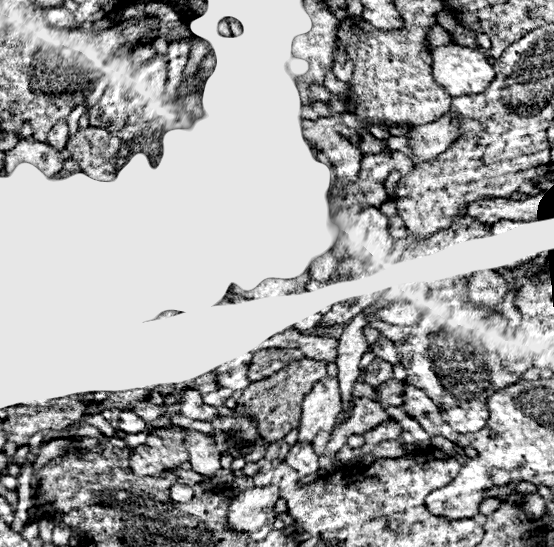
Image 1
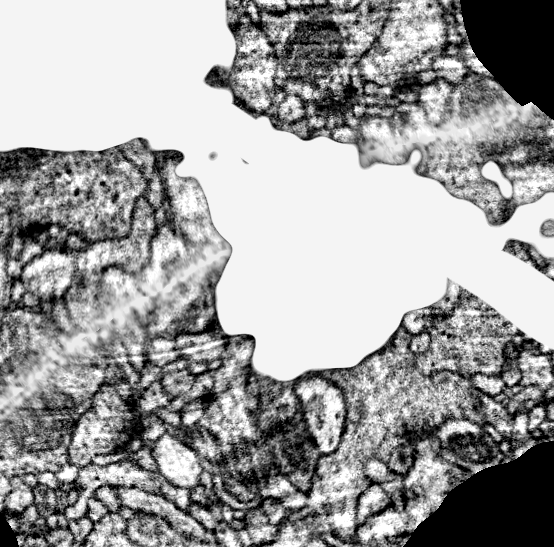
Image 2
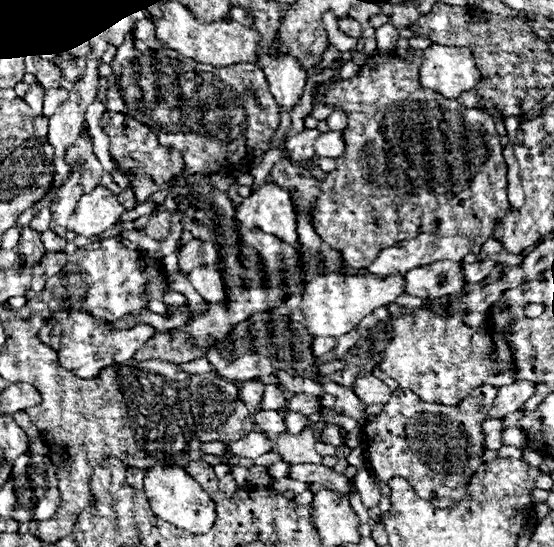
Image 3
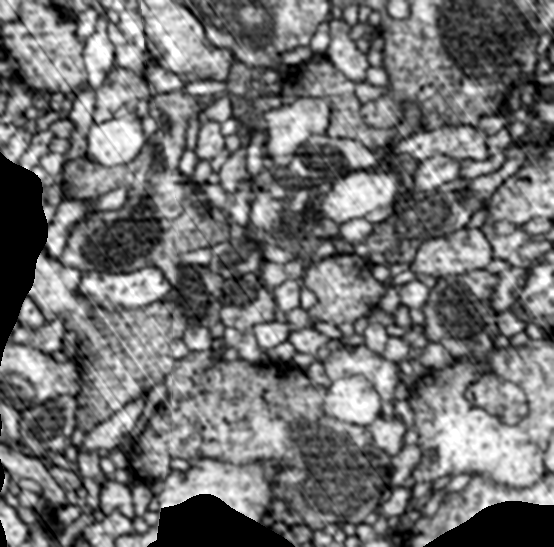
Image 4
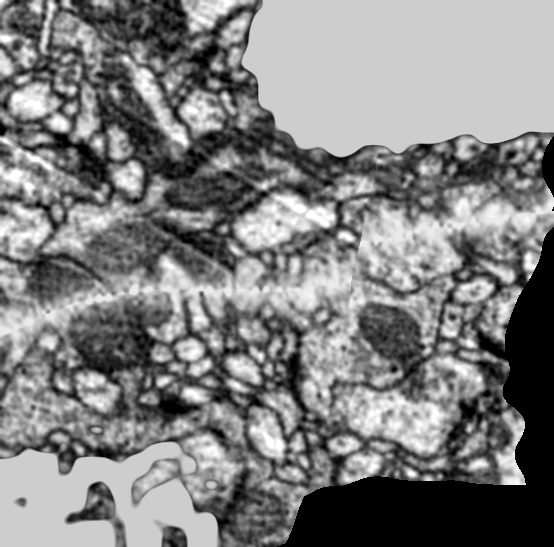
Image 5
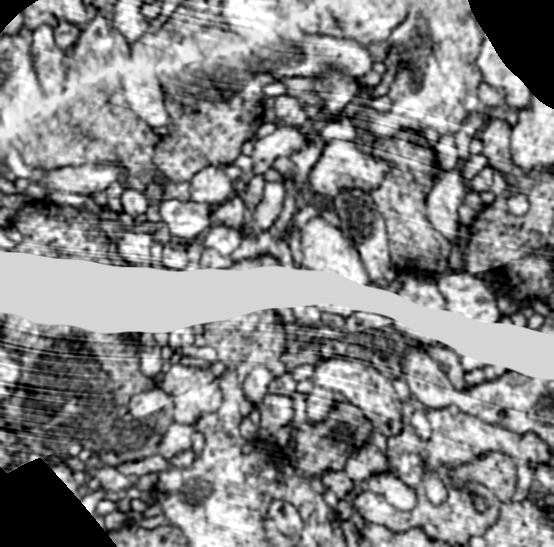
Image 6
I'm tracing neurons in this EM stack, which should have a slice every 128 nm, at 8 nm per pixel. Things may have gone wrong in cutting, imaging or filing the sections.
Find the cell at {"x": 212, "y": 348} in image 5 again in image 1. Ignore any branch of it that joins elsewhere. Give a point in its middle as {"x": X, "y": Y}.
{"x": 205, "y": 384}

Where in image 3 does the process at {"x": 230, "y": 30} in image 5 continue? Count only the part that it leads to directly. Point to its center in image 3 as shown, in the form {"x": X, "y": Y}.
{"x": 286, "y": 77}

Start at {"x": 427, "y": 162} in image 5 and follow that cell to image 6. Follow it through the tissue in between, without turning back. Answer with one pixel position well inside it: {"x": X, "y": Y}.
{"x": 446, "y": 361}

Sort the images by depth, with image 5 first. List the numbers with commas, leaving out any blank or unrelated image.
5, 3, 2, 4, 6, 1

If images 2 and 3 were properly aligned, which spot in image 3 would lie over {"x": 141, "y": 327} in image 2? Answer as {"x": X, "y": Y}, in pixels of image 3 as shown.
{"x": 231, "y": 225}

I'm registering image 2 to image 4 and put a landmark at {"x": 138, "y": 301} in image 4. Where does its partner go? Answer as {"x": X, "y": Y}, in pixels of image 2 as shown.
{"x": 348, "y": 391}

